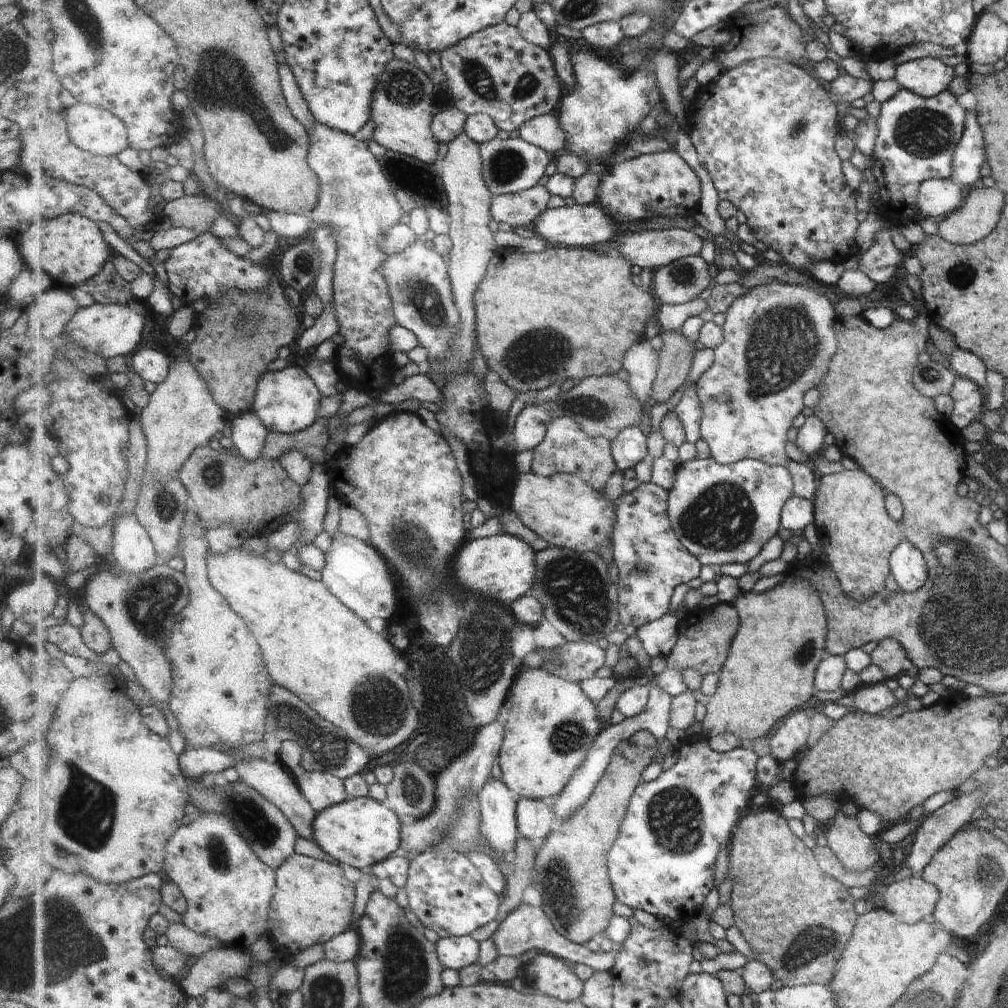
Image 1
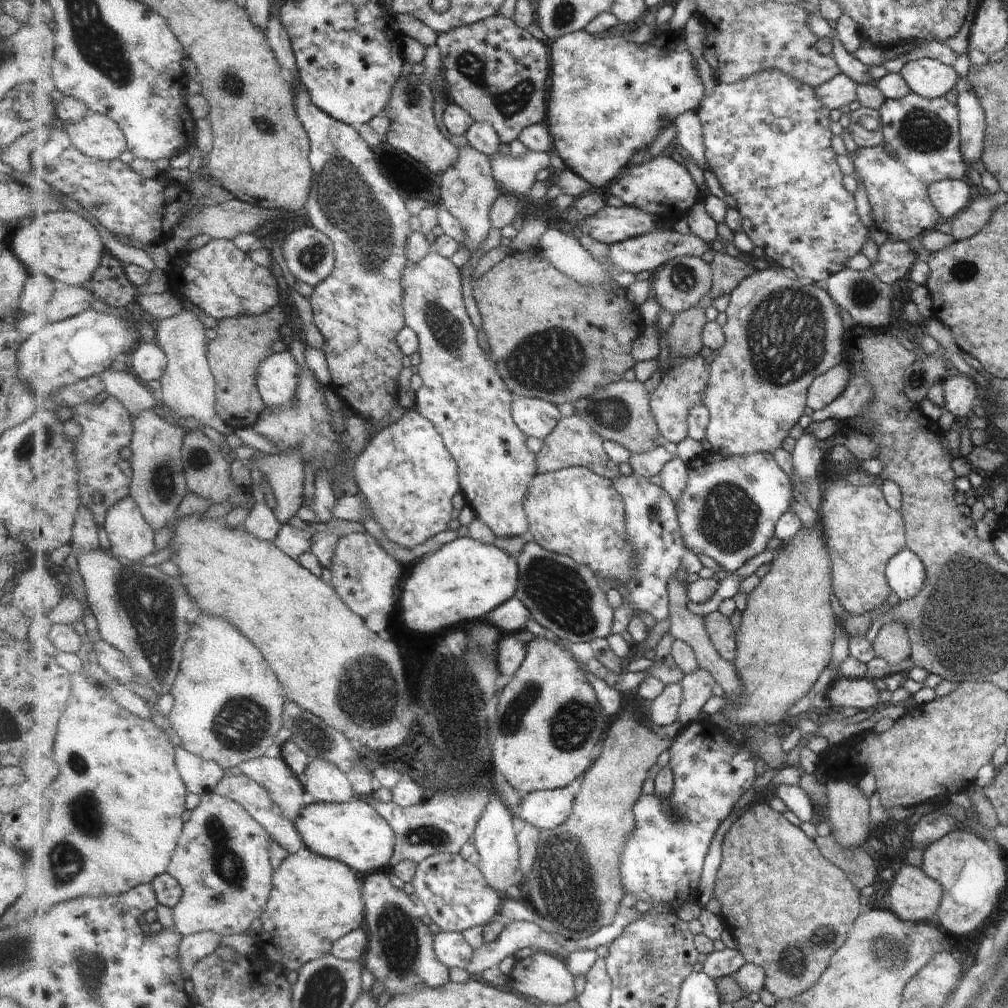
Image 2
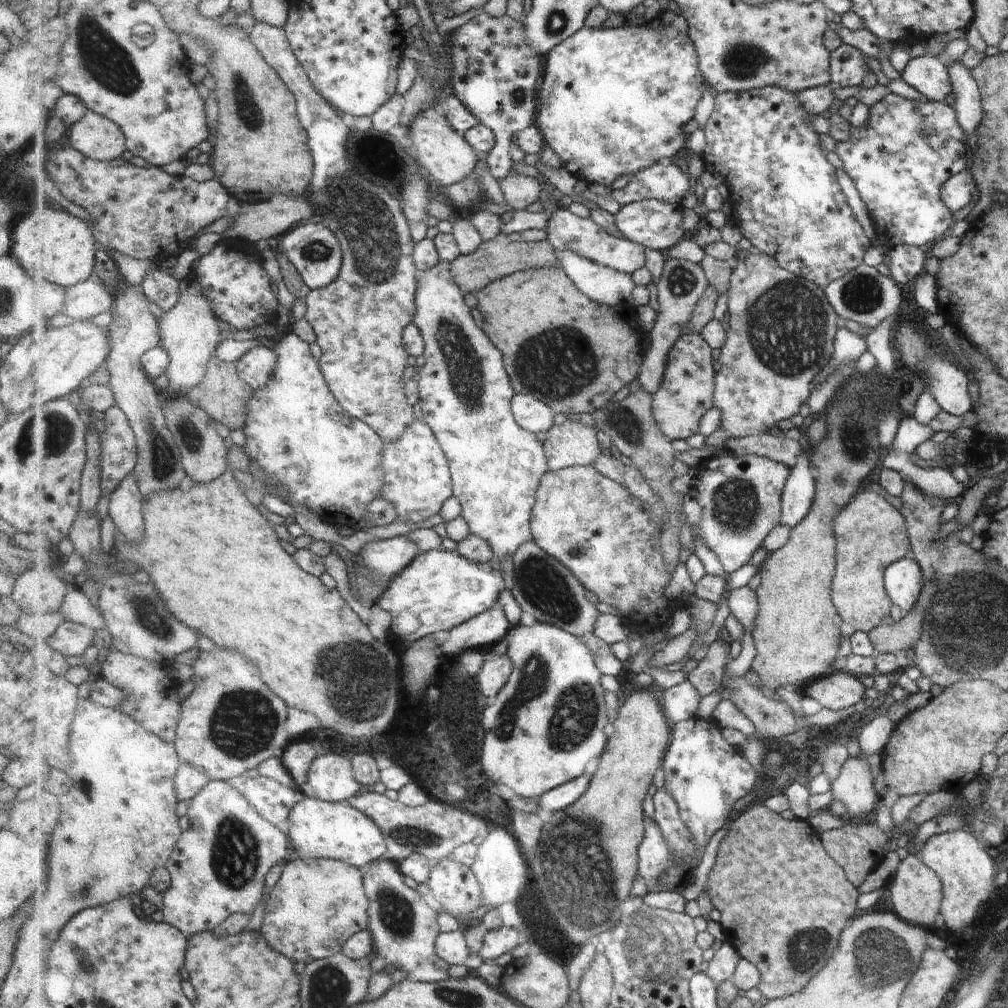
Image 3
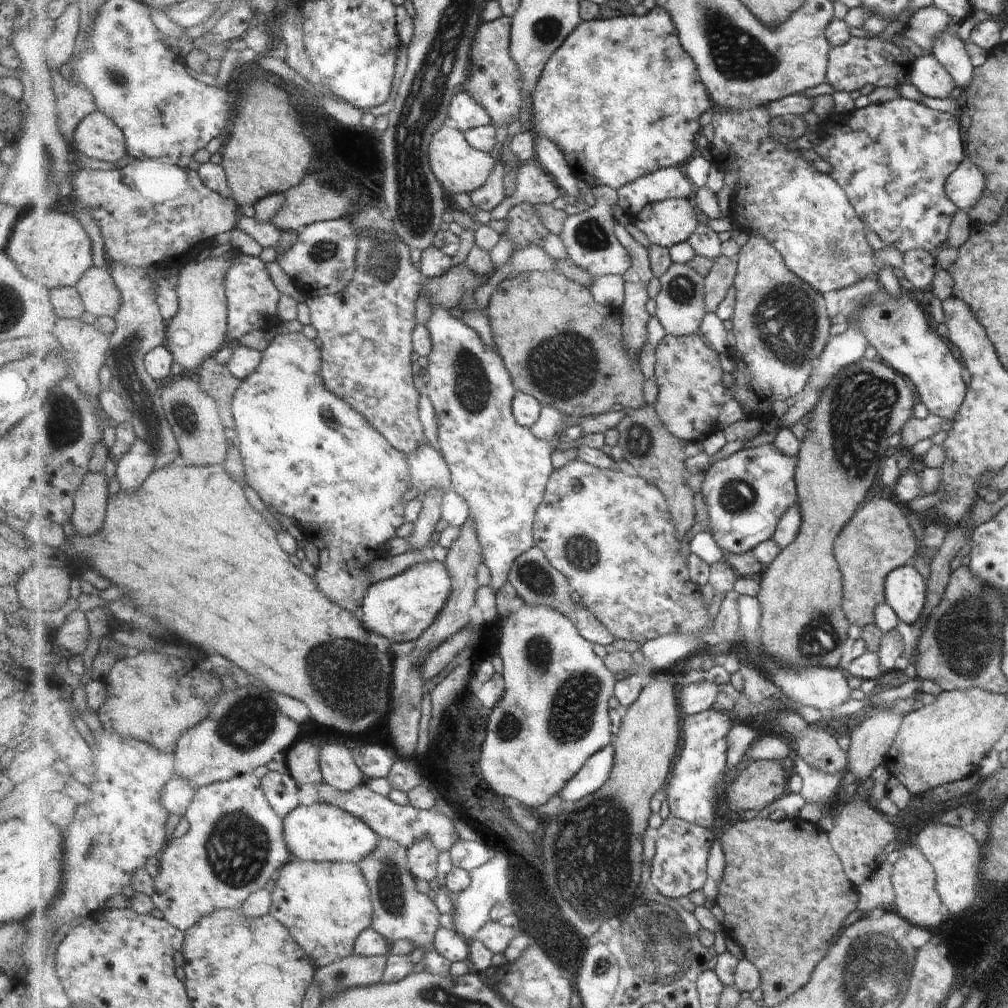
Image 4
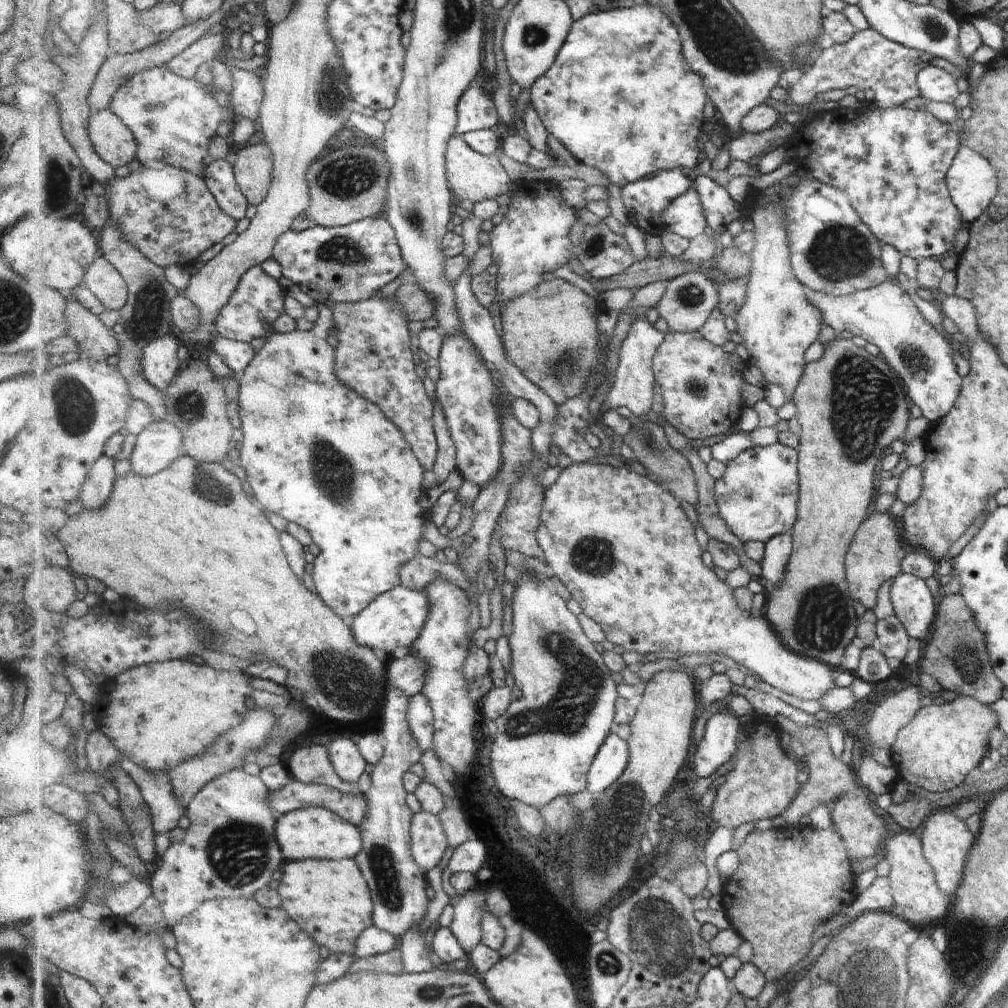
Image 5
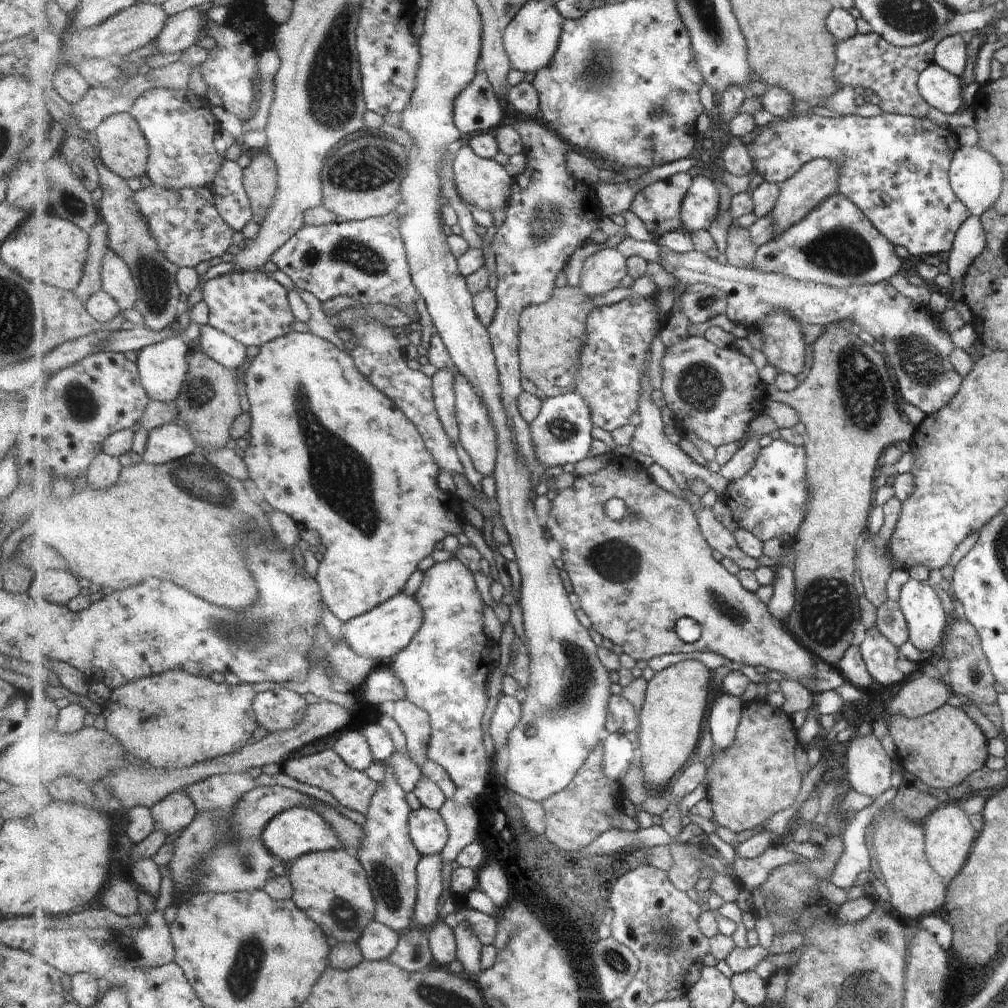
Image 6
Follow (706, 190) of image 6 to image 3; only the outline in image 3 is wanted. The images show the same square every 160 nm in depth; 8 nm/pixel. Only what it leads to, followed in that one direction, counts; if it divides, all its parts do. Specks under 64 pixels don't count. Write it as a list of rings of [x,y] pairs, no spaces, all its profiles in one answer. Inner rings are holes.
[[[645,199],[622,207],[615,215],[616,225],[620,228],[625,239],[639,243],[644,247],[670,250],[689,235],[689,231],[685,230],[685,224],[683,224],[682,209],[682,204]]]

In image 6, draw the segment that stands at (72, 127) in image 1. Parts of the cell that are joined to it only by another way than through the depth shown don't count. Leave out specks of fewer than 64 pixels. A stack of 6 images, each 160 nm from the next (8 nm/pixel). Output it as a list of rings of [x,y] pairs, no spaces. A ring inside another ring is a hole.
[[[129,113],[109,116],[97,129],[97,147],[102,162],[122,178],[138,178],[148,172],[149,144],[140,126]]]

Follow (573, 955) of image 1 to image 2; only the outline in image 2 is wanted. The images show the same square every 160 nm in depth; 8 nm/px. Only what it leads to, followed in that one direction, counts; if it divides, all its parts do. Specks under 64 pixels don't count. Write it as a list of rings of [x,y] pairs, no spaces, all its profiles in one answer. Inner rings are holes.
[[[513,921],[505,925],[503,932],[492,943],[484,943],[482,947],[474,949],[468,971],[473,978],[479,977],[483,970],[499,966],[502,960],[514,957],[517,951],[529,948],[545,951],[560,958],[567,958],[571,953],[537,924],[529,921]]]

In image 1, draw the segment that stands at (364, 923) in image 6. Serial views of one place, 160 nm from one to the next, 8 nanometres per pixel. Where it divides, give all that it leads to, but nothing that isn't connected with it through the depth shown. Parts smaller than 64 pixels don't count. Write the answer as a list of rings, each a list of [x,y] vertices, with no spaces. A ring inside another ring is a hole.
[[[295,853],[276,870],[276,895],[270,908],[269,935],[276,945],[286,947],[293,955],[299,954],[314,944],[328,943],[334,936],[354,928],[353,915],[356,908],[356,884],[348,879],[344,866]]]

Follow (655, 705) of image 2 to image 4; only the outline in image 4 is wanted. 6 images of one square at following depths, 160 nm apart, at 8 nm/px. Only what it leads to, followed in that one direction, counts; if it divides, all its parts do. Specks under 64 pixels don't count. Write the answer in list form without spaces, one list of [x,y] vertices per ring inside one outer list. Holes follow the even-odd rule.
[[[699,681],[681,687],[677,696],[685,716],[713,709],[718,699],[719,687],[713,681]]]

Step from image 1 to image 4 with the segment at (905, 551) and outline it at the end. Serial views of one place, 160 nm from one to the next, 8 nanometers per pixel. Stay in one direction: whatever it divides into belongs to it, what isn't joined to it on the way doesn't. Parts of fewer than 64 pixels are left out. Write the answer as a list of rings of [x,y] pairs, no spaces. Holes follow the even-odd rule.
[[[908,565],[893,569],[884,580],[885,601],[901,622],[913,627],[925,602],[926,585]]]

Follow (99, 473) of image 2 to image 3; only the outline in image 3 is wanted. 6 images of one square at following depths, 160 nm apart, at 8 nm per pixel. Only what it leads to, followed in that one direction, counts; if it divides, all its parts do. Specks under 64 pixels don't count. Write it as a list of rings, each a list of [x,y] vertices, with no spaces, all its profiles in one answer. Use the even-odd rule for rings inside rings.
[[[117,405],[112,406],[104,413],[105,432],[100,434],[102,440],[102,469],[101,488],[102,492],[112,492],[119,488],[124,478],[133,472],[138,463],[138,444],[136,432],[132,429],[132,424],[128,416]]]

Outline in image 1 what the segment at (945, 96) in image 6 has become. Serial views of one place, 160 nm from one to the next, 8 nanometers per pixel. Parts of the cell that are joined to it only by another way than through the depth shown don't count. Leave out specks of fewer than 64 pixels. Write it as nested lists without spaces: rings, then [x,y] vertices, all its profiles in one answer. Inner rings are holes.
[[[925,57],[899,63],[894,67],[894,79],[899,89],[907,89],[927,98],[947,90],[954,70],[939,59]]]

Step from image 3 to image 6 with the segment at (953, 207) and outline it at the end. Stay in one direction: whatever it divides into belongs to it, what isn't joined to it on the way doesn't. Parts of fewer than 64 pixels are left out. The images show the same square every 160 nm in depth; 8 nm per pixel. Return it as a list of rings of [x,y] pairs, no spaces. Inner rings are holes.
[[[974,145],[959,146],[955,149],[948,169],[948,184],[953,195],[965,206],[969,215],[978,218],[985,210],[992,208],[1001,193],[1001,178],[999,164],[982,148]]]

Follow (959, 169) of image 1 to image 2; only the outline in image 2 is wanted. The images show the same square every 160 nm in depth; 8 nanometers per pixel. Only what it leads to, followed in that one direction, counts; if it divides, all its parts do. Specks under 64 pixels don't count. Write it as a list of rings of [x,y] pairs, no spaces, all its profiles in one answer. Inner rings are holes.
[[[957,76],[954,82],[957,92],[959,152],[965,165],[979,158],[983,146],[983,112],[973,94],[969,81]]]

